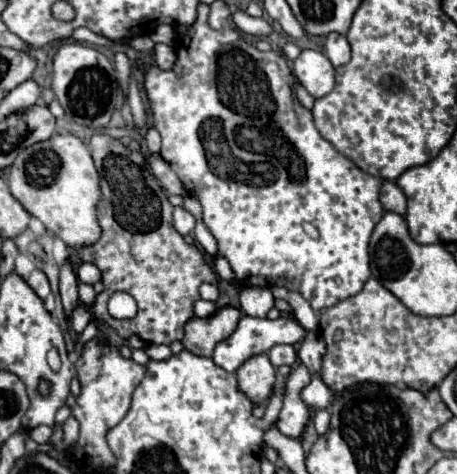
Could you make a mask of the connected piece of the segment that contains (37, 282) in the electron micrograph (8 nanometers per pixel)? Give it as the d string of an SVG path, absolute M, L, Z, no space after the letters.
M34 270L34 272L30 274L30 278L28 278L28 284L30 284L30 288L32 288L42 300L50 294L50 284L48 284L48 278L46 278L46 274L44 274L42 270Z

